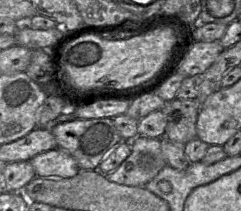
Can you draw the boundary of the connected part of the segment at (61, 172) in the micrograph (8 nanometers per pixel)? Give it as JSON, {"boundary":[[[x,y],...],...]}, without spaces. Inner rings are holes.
{"boundary":[[[58,147],[36,155],[30,163],[38,177],[70,178],[80,171],[77,161]]]}

